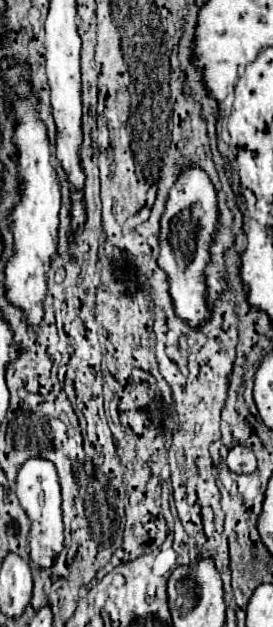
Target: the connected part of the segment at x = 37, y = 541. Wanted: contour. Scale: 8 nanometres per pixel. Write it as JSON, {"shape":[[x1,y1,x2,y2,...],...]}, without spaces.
{"shape":[[43,457,27,459,17,477,17,497,21,507,27,511,31,519,31,535,29,535,29,553,35,565,51,567,55,557,63,547,63,523,61,523,61,491,59,491,59,475,55,465]]}

